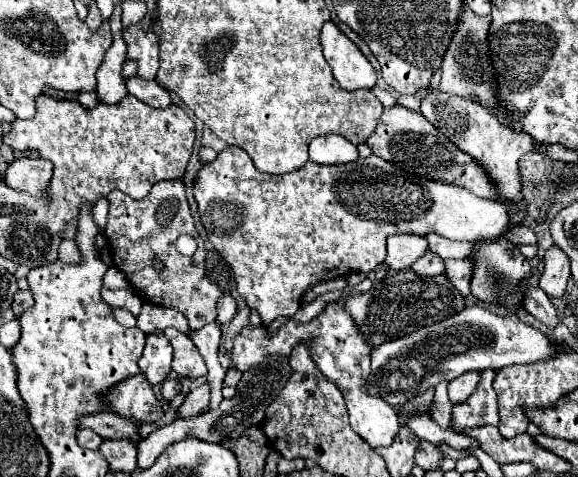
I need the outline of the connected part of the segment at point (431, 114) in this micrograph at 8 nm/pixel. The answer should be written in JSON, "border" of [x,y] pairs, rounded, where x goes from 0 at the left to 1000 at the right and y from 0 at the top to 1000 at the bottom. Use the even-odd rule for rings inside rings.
{"border":[[[749,195],[742,203],[735,203],[728,212],[728,237],[739,245],[739,254],[746,254],[770,287],[777,287],[798,317],[811,321],[818,333],[825,333],[846,363],[846,371],[853,375],[853,384],[863,396],[863,409],[884,430],[894,426],[898,442],[891,451],[884,451],[884,472],[898,468],[905,459],[905,438],[908,438],[908,421],[901,409],[901,367],[894,354],[894,338],[901,325],[919,319],[934,317],[926,291],[908,283],[905,275],[884,275],[874,270],[874,262],[867,262],[860,254],[860,245],[853,245],[853,237],[846,237],[839,224],[801,208],[801,203],[787,203],[777,195]]]}

